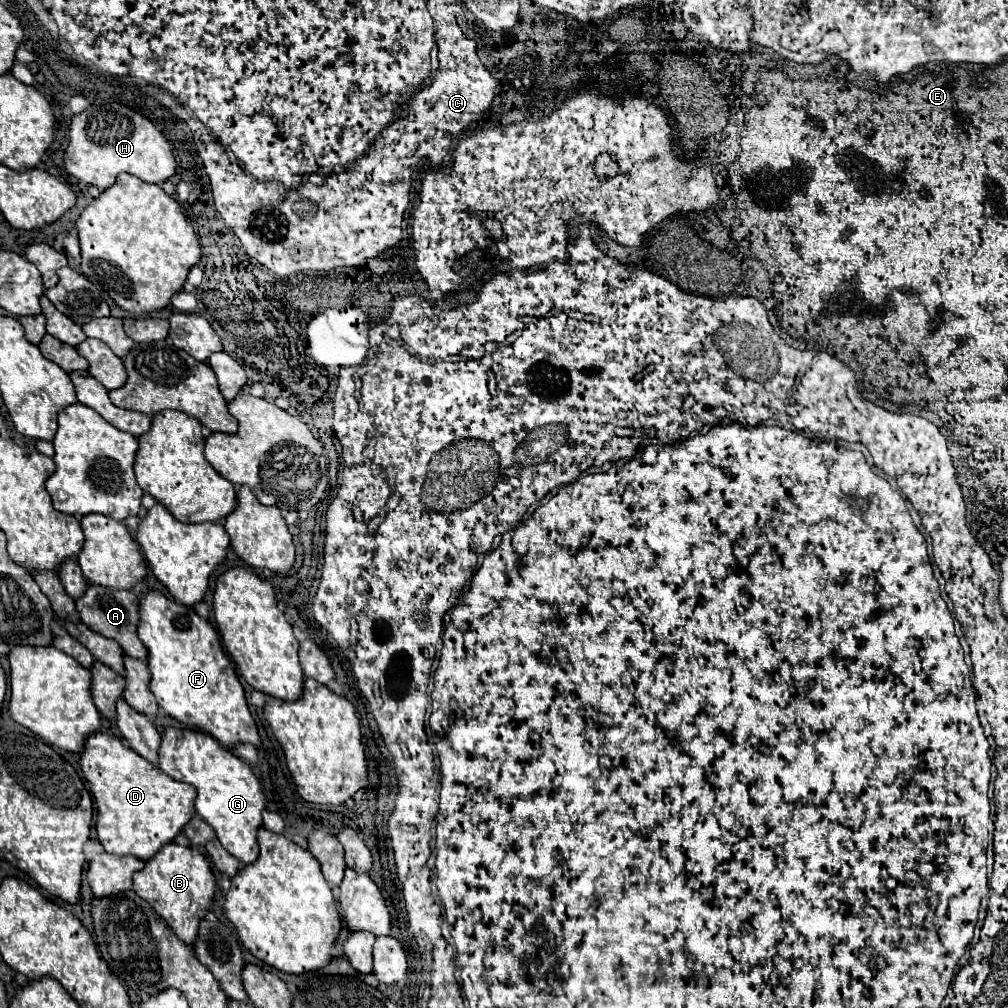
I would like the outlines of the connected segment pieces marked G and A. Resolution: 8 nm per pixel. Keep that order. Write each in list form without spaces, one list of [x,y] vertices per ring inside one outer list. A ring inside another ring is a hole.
[[[166,727],[158,749],[158,767],[172,779],[196,787],[194,809],[216,831],[218,841],[228,849],[228,853],[242,863],[252,863],[258,857],[256,831],[262,825],[260,813],[266,807],[266,797],[260,781],[244,761],[204,731]]]
[[[88,585],[84,595],[76,599],[76,611],[84,625],[88,625],[92,631],[108,639],[118,641],[126,655],[132,655],[136,659],[146,659],[144,645],[140,643],[140,639],[136,639],[136,593],[134,591],[118,591],[102,585]]]

